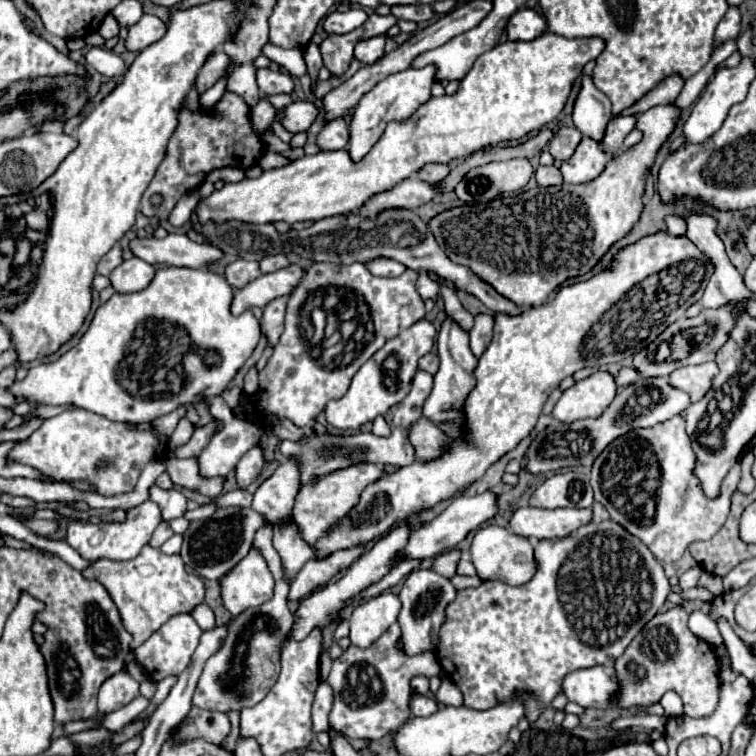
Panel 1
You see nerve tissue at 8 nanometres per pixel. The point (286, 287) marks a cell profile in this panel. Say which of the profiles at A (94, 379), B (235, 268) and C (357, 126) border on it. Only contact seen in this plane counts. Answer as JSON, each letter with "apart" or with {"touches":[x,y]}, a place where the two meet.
{"A":{"touches":[230,307]},"B":{"touches":[248,283]},"C":"apart"}

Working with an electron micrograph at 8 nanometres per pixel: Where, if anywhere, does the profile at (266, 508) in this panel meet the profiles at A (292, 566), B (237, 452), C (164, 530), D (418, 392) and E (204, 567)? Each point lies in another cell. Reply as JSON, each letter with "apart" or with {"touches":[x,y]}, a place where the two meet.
{"A":{"touches":[281,522]},"B":"apart","C":"apart","D":{"touches":[298,470]},"E":{"touches":[261,514]}}

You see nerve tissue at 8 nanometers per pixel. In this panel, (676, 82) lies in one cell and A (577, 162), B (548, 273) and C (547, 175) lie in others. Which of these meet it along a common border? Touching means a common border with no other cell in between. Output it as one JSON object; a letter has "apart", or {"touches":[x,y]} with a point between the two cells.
{"A":{"touches":[629,113]},"B":{"touches":[655,106]},"C":"apart"}

